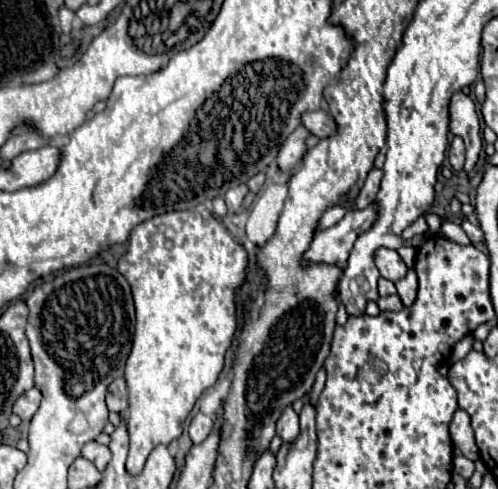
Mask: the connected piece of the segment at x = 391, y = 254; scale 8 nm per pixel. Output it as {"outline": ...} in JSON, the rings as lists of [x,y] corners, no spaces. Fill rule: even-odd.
{"outline":[[[379,249],[375,255],[375,263],[377,263],[381,275],[393,283],[397,283],[399,279],[403,279],[407,275],[407,265],[399,257],[399,253],[393,249]]]}

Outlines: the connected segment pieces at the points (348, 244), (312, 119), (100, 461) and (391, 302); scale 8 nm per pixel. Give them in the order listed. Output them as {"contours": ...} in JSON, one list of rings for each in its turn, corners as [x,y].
{"contours":[[[[371,205],[363,211],[351,209],[337,225],[319,231],[305,255],[305,263],[345,263],[355,239],[371,227]]],[[[319,109],[319,111],[313,111],[313,113],[301,115],[301,123],[309,129],[311,135],[315,135],[319,139],[325,139],[325,137],[329,137],[335,131],[335,123],[327,115],[325,109]]],[[[95,441],[87,443],[87,445],[81,449],[81,455],[83,455],[85,459],[89,459],[101,473],[105,471],[105,467],[107,467],[107,463],[109,463],[109,459],[111,459],[109,447],[99,445],[99,443],[95,443]]],[[[399,295],[381,297],[381,299],[377,301],[377,305],[379,305],[379,309],[381,309],[381,311],[401,311],[401,309],[403,309],[403,303],[401,303]]]]}

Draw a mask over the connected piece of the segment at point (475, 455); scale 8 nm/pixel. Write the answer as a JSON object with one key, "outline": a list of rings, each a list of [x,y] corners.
{"outline":[[[457,409],[453,419],[451,419],[451,439],[455,443],[455,447],[467,457],[467,459],[479,459],[479,449],[475,443],[475,435],[473,435],[473,427],[471,427],[471,417],[467,411]]]}

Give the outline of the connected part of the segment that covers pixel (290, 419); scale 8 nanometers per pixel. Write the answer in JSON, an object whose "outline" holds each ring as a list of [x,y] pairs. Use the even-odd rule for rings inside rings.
{"outline":[[[287,407],[287,411],[283,411],[279,423],[277,423],[277,435],[285,441],[285,443],[293,443],[299,435],[299,417],[297,413]]]}

